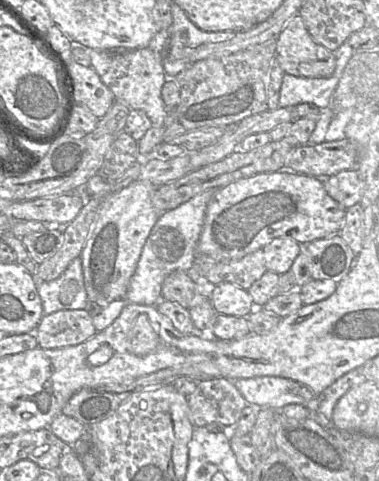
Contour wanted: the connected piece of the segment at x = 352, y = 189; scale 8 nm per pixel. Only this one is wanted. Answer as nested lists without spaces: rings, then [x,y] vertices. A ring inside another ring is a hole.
[[[357,169],[344,170],[326,178],[324,186],[327,193],[346,210],[359,205],[362,184]]]

